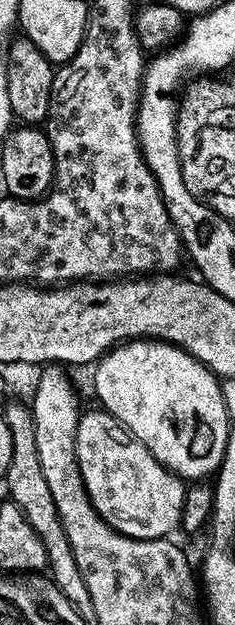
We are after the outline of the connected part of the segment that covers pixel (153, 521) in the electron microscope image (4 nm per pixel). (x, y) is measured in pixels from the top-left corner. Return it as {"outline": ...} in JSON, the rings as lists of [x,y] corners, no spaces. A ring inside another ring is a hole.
{"outline":[[[102,409],[94,410],[84,410],[80,414],[77,429],[77,461],[93,509],[97,509],[100,517],[122,535],[134,539],[161,539],[170,536],[170,531],[180,526],[184,480],[174,475],[165,465],[161,465],[157,457],[153,457],[153,453],[149,453],[149,449],[145,449],[145,445],[137,441],[109,412]]]}

